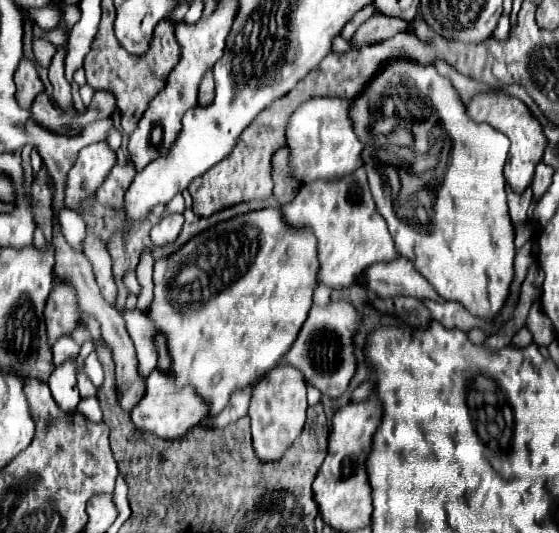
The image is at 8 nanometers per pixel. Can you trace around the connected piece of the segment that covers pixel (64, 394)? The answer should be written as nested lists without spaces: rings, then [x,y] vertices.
[[[67,359],[65,363],[57,365],[49,377],[49,387],[51,387],[53,399],[65,413],[73,413],[81,399],[79,389],[77,389],[77,369],[79,369],[77,361]]]

